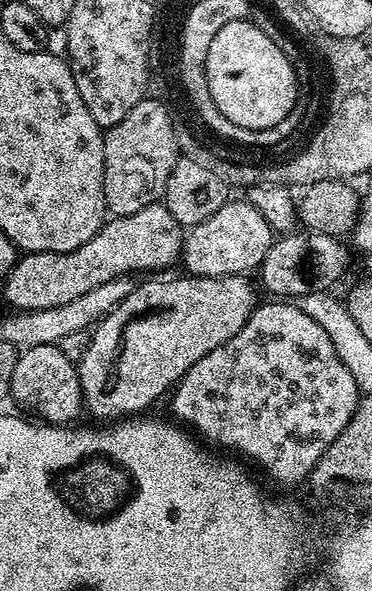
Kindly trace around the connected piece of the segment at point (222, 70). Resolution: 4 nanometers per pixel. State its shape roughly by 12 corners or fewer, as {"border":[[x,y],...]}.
{"border":[[250,19],[217,30],[209,94],[229,122],[277,126],[292,57]]}

